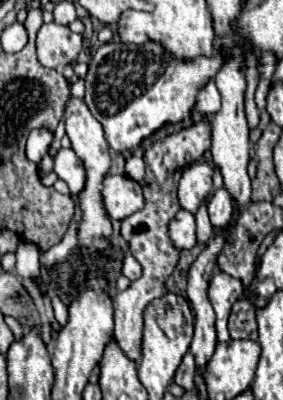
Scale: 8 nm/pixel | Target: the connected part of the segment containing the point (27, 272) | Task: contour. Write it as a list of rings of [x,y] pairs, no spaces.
[[[20,242],[16,250],[16,270],[24,280],[40,278],[40,250],[32,242]]]

